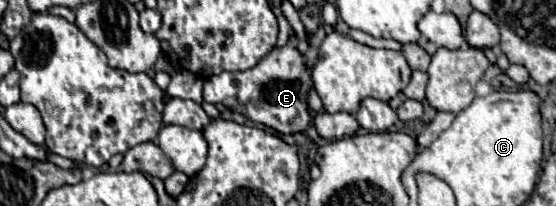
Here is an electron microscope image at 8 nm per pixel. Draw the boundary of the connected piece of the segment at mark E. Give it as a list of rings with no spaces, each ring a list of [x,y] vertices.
[[[296,32],[290,34],[286,46],[272,48],[252,70],[244,72],[222,72],[204,80],[204,100],[220,102],[230,112],[242,114],[250,122],[262,124],[278,134],[300,134],[312,126],[312,116],[308,108],[308,92],[312,84],[312,66],[306,54],[298,50]]]

